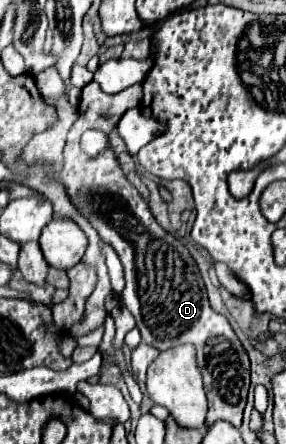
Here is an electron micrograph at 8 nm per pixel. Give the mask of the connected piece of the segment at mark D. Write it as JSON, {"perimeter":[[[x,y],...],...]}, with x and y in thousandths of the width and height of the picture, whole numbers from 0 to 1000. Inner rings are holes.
{"perimeter":[[[336,182],[308,187],[287,200],[280,250],[294,255],[280,255],[273,273],[238,300],[217,399],[252,457],[322,502],[357,543],[399,556],[434,597],[441,651],[427,660],[427,673],[469,709],[497,764],[559,791],[580,791],[622,773],[685,777],[699,836],[713,845],[713,872],[727,890],[720,948],[748,953],[762,944],[783,944],[804,948],[818,962],[839,962],[874,872],[874,813],[797,718],[734,691],[685,588],[629,538],[615,538],[601,525],[587,525],[545,502],[510,448],[427,390],[427,376],[392,331],[350,340],[336,358],[308,354],[280,336],[280,309],[294,295],[343,291],[364,304],[385,304],[385,295],[406,291],[406,273],[420,273],[427,255],[490,236],[490,218],[497,191],[462,191],[455,200],[420,205],[413,214],[371,214],[336,191]],[[552,633],[559,687],[538,678]]]}

